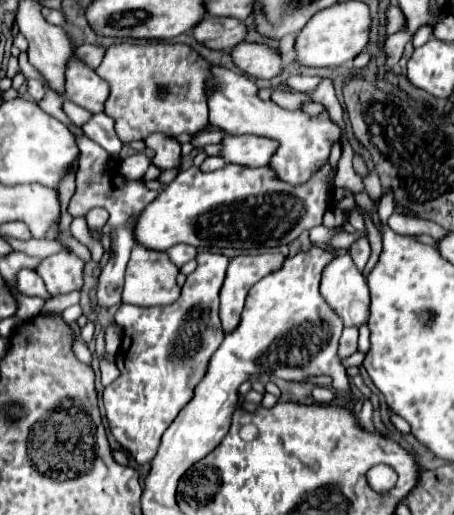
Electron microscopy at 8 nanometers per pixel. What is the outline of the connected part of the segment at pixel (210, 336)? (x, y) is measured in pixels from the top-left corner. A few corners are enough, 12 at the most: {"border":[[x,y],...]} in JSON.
{"border":[[197,253],[173,305],[123,305],[103,391],[149,463],[223,341],[227,257]]}

